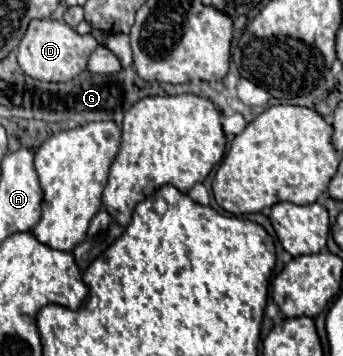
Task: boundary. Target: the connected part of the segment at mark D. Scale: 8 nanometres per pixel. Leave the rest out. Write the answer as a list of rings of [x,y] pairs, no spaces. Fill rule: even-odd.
[[[32,20],[22,42],[18,48],[18,64],[24,74],[32,76],[34,80],[44,82],[68,82],[74,76],[78,76],[82,70],[86,70],[88,58],[92,50],[96,50],[100,44],[92,34],[80,36],[76,34],[68,24],[60,20]]]

